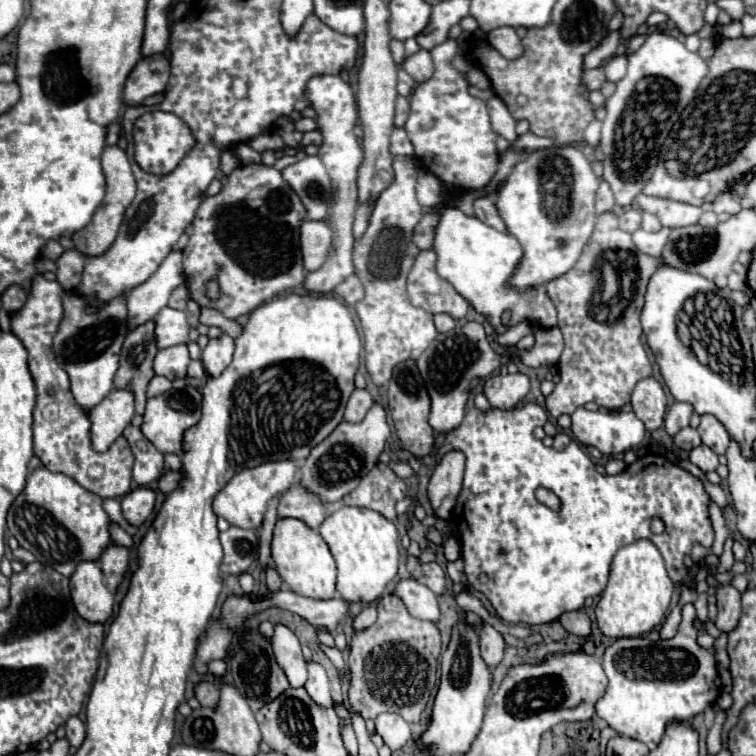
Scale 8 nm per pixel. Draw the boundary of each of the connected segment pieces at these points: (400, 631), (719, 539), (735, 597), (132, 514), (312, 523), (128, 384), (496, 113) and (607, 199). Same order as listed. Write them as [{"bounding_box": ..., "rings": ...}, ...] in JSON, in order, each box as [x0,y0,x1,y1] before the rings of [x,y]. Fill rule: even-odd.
[{"bounding_box":[348,592,440,724],"rings":[[[388,592],[378,600],[378,620],[364,632],[354,632],[350,646],[348,646],[348,700],[350,700],[350,714],[356,712],[364,720],[376,718],[382,712],[396,712],[406,722],[414,724],[420,720],[422,710],[426,708],[432,690],[436,688],[436,670],[438,670],[438,656],[440,656],[440,630],[432,622],[416,620],[406,610],[404,602]]]},{"bounding_box":[709,500,729,556],"rings":[[[712,500],[709,503],[709,509],[712,526],[715,533],[715,540],[711,547],[711,551],[715,555],[720,556],[723,553],[724,542],[729,536],[729,530],[726,526],[722,511]]]},{"bounding_box":[714,584,742,632],"rings":[[[726,584],[718,588],[716,598],[718,598],[718,616],[714,624],[720,632],[732,632],[738,626],[738,618],[742,614],[740,592],[730,584]]]},{"bounding_box":[122,488,156,526],"rings":[[[136,488],[122,498],[122,514],[130,524],[140,526],[152,514],[154,504],[156,504],[156,492],[154,490]]]},{"bounding_box":[278,482,328,530],"rings":[[[294,482],[280,500],[278,516],[280,518],[284,518],[284,516],[300,518],[310,528],[316,530],[328,516],[326,510],[328,510],[328,506],[322,504],[322,500],[318,500],[318,496],[310,496],[310,492],[306,492],[306,488],[302,488],[300,482]]]},{"bounding_box":[114,320,158,414],"rings":[[[154,320],[140,324],[126,336],[114,386],[128,388],[130,392],[136,394],[136,414],[144,414],[146,386],[154,376],[152,362],[156,354],[158,354],[158,346],[154,336]]]},{"bounding_box":[488,96,516,140],"rings":[[[494,96],[488,102],[488,114],[490,114],[490,122],[492,122],[492,130],[500,136],[504,136],[506,140],[516,140],[516,120],[512,118],[512,114],[508,112],[506,104],[502,102],[502,98]]]},{"bounding_box":[596,182,616,214],"rings":[[[600,182],[600,188],[596,192],[596,212],[602,214],[602,212],[610,212],[614,210],[616,202],[614,202],[614,196],[610,192],[610,186],[606,182]]]}]

